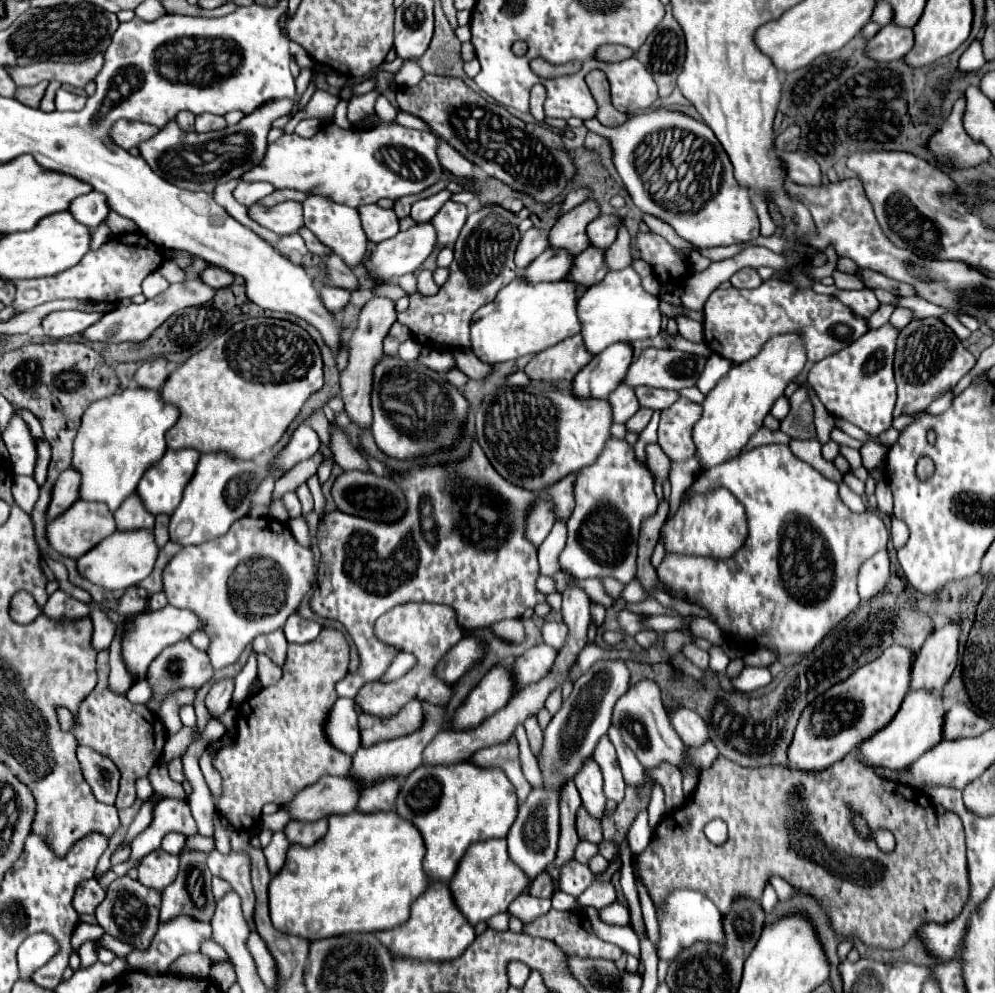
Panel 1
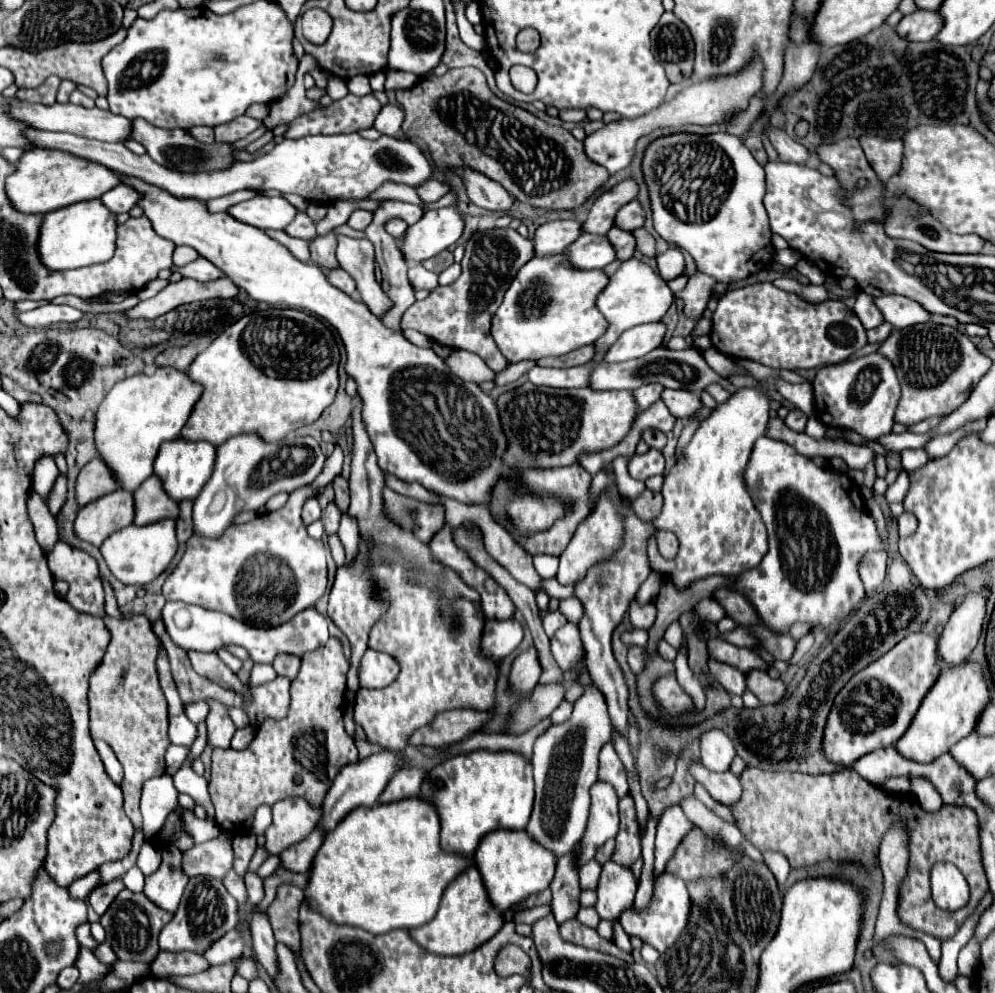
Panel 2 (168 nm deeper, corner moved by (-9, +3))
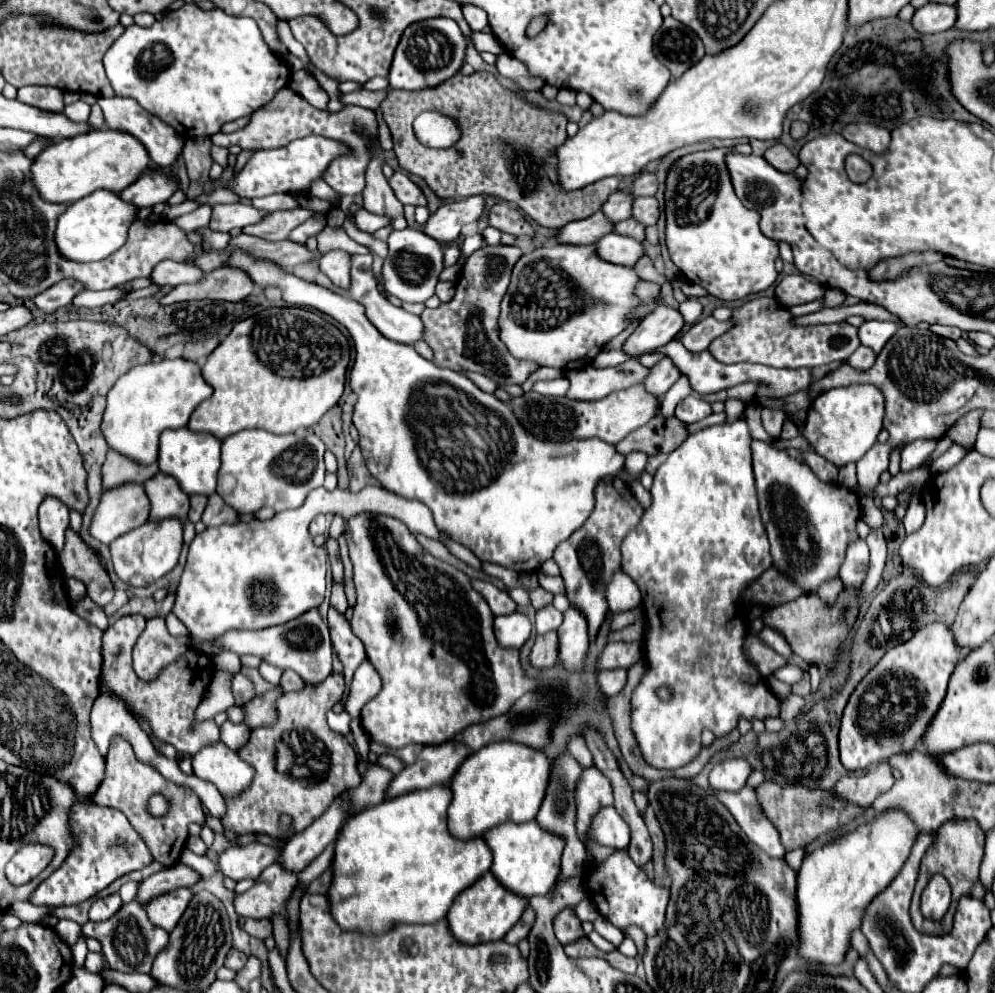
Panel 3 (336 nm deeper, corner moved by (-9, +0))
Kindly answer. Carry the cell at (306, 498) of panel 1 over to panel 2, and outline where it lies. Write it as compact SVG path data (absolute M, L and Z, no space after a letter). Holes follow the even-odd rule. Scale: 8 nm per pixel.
M333 500L327 502L327 506L325 506L325 510L323 510L323 516L321 516L321 522L323 522L323 526L325 526L325 534L337 532L337 528L339 528L339 518L341 518L341 512L339 512L337 504L335 504Z

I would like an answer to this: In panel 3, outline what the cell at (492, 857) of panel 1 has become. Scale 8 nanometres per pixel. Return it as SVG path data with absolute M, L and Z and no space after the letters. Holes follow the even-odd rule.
M527 821L495 825L489 833L485 833L485 841L493 851L491 871L509 891L531 899L533 895L547 895L553 889L559 877L559 863L565 847L563 837L541 829L537 821Z

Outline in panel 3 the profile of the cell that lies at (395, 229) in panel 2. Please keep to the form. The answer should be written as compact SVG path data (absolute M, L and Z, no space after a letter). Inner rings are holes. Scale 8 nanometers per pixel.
M411 227L403 231L393 231L387 239L389 255L383 261L383 289L397 297L399 301L407 303L425 303L433 293L435 285L439 283L439 273L443 271L443 245L437 253L435 239L427 237L423 231L415 231Z

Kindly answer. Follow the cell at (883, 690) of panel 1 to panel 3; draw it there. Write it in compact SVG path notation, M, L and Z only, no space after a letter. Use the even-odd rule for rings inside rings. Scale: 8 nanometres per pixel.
M929 623L919 629L911 641L891 649L891 653L887 653L887 657L883 657L883 661L879 661L879 665L875 665L867 677L863 677L845 707L839 731L841 763L849 771L857 771L881 763L883 759L887 761L897 753L913 751L923 739L923 733L943 703L943 697L947 695L947 683L955 665L967 653L969 649L957 645L951 629L945 623ZM903 681L923 695L921 701L915 701L915 713L891 713L895 707L891 703L891 695L901 693Z

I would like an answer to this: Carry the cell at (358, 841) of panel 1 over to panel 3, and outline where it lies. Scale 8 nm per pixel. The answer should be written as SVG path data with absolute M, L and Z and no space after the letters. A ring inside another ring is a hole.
M437 785L437 787L431 787L431 789L419 789L415 793L407 793L403 797L393 797L393 799L387 799L375 807L369 807L365 811L361 811L359 815L351 817L349 821L345 821L343 825L343 831L339 833L337 837L337 849L335 849L335 859L333 859L333 883L331 883L331 889L329 889L329 901L331 901L331 913L335 917L335 921L339 923L341 929L347 929L347 931L353 931L353 929L361 929L363 933L383 933L385 929L391 929L395 923L433 923L433 921L439 921L447 915L453 899L463 891L467 889L469 885L473 885L483 873L487 873L493 865L493 855L491 855L491 849L487 845L487 841L483 837L473 837L473 839L457 839L449 833L447 829L447 807L451 803L451 789L447 785Z

